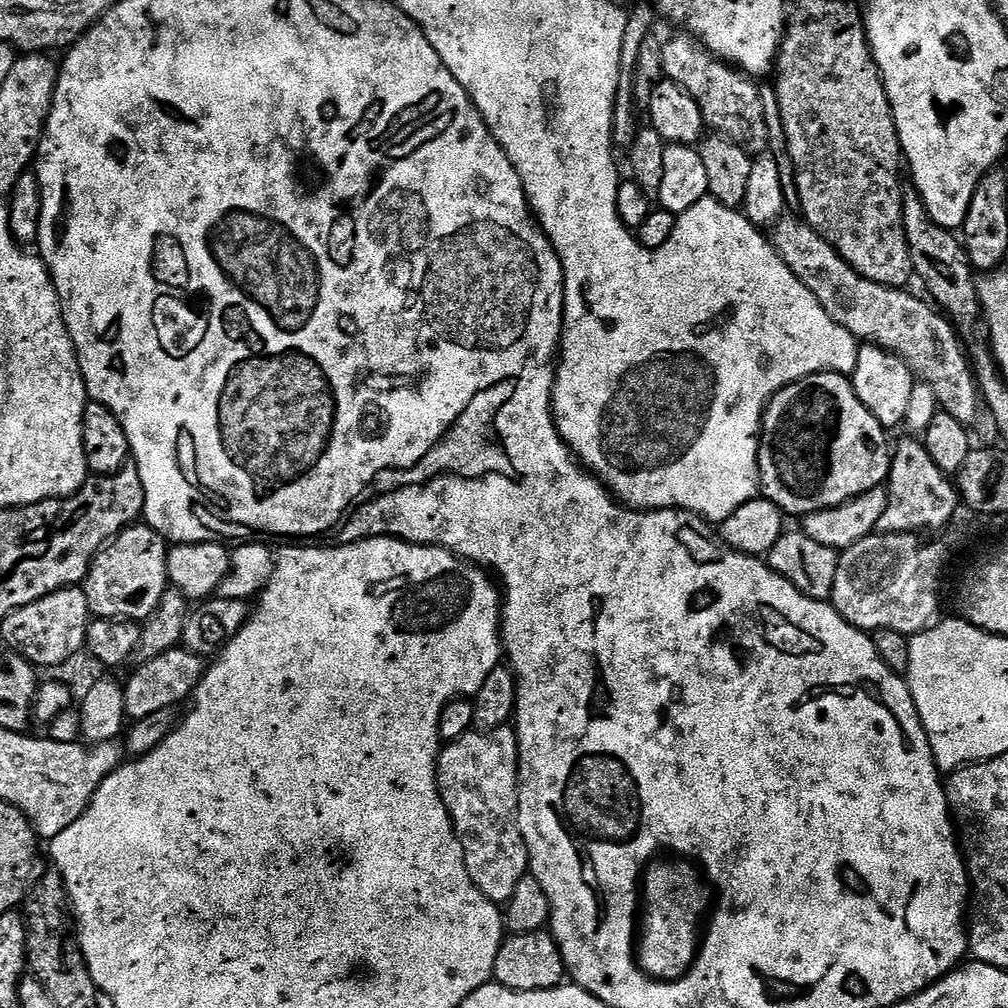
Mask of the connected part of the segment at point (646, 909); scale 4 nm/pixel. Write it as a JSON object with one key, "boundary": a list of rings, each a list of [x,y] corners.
{"boundary":[[[668,859],[672,860],[649,863],[642,876],[642,931],[638,936],[638,963],[643,972],[654,980],[677,980],[692,969],[702,943],[700,915],[710,908],[710,888],[705,877],[683,859]]]}

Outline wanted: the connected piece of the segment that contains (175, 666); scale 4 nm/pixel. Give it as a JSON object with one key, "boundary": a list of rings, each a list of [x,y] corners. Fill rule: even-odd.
{"boundary":[[[177,646],[158,654],[158,658],[143,661],[140,669],[124,684],[126,716],[129,721],[141,720],[158,710],[176,708],[187,701],[200,685],[206,671],[205,657],[189,648]]]}

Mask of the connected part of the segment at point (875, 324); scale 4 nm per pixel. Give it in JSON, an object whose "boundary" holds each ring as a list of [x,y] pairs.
{"boundary":[[[785,214],[775,221],[770,232],[770,243],[782,258],[782,262],[790,266],[794,278],[798,278],[798,282],[802,282],[802,286],[806,286],[806,290],[810,290],[810,294],[814,294],[814,298],[822,302],[822,310],[826,310],[826,314],[830,314],[830,318],[834,318],[838,326],[848,328],[850,334],[856,336],[857,341],[875,344],[896,356],[901,356],[913,373],[934,390],[939,411],[954,414],[954,418],[958,418],[958,422],[962,422],[965,426],[972,426],[972,423],[979,418],[980,412],[982,416],[980,388],[976,384],[976,375],[972,372],[971,359],[952,321],[943,312],[933,307],[927,299],[924,301],[911,296],[911,291],[887,288],[878,282],[870,282],[868,278],[862,278],[836,253],[834,246],[830,246],[830,242],[822,239],[809,226],[808,221],[799,215]]]}

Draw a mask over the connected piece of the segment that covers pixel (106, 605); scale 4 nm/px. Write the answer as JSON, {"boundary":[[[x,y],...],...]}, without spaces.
{"boundary":[[[137,522],[129,528],[123,528],[117,536],[113,536],[103,548],[97,552],[87,576],[82,581],[86,594],[86,602],[90,606],[93,617],[101,620],[134,620],[143,622],[150,614],[160,608],[164,592],[170,587],[168,579],[169,541],[152,529],[147,522]]]}

